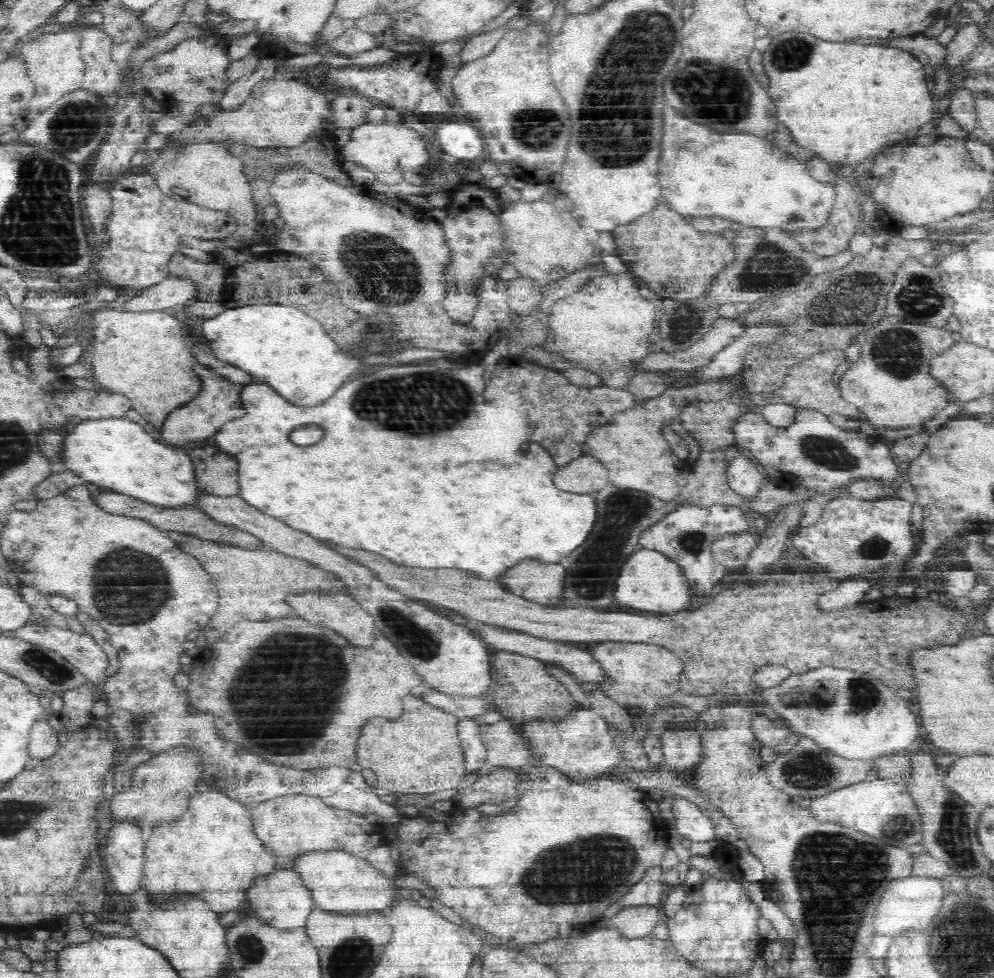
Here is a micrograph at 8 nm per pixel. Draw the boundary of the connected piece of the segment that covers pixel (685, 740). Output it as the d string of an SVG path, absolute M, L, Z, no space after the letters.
M690 723L680 726L678 730L664 724L664 730L658 735L662 742L663 758L668 765L676 768L676 775L692 766L700 757L700 735Z

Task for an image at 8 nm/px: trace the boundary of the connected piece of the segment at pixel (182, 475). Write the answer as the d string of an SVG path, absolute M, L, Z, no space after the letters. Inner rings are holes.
M100 418L77 424L66 437L65 459L57 467L73 470L84 481L136 496L159 507L196 506L203 493L189 449L154 440L140 424L128 418Z

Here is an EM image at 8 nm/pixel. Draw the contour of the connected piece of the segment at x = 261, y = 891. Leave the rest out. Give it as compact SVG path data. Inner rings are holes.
M279 866L274 872L260 872L252 879L252 886L245 891L244 900L248 901L257 918L276 928L304 927L313 908L312 897L296 871Z

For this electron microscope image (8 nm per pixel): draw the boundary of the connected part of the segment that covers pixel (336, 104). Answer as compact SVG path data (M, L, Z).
M333 94L333 120L336 127L358 127L365 122L365 113L377 105L372 99L360 95Z

